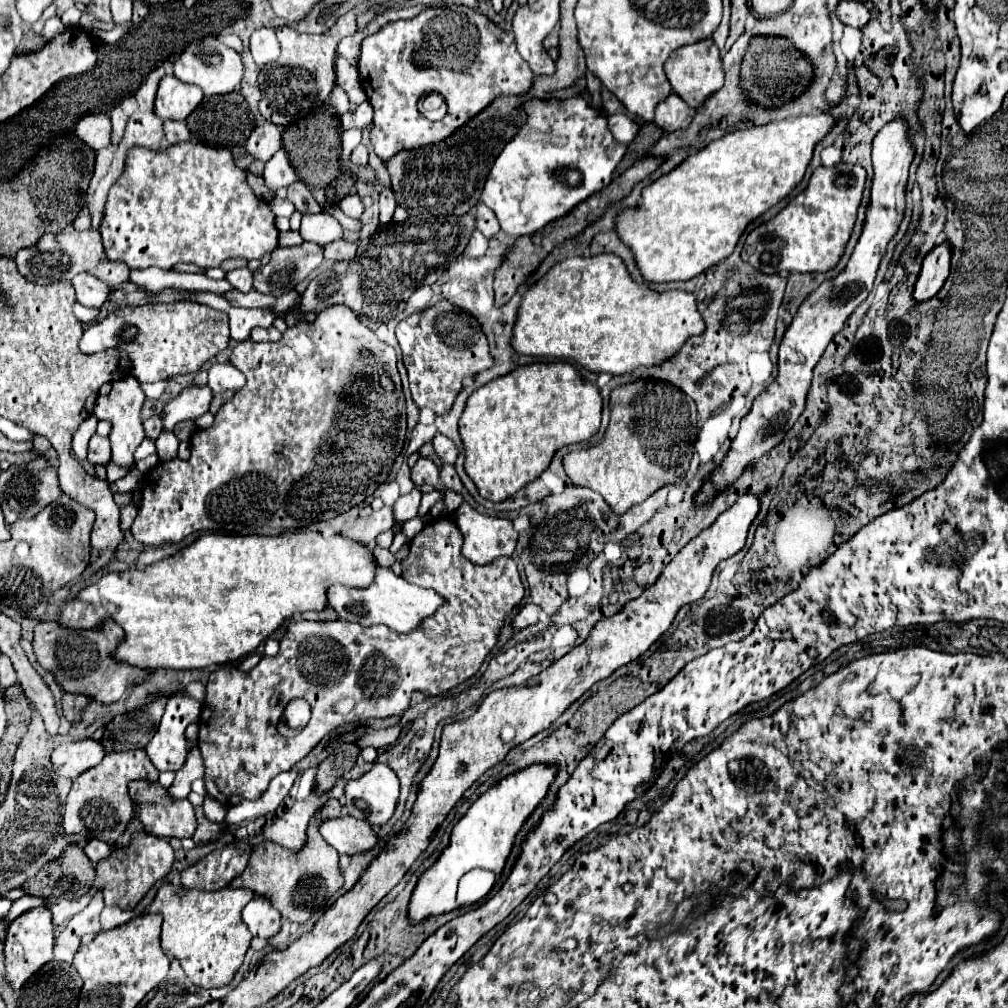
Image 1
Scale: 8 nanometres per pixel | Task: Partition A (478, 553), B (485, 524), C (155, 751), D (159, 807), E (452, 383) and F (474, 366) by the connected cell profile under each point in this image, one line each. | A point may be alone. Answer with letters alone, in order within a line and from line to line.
A B
C
D
E F

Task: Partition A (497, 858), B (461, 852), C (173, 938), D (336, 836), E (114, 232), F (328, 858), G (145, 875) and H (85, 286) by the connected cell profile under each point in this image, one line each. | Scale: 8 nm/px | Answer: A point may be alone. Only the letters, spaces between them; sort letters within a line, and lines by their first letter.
A B
C
D
E
F
G
H

